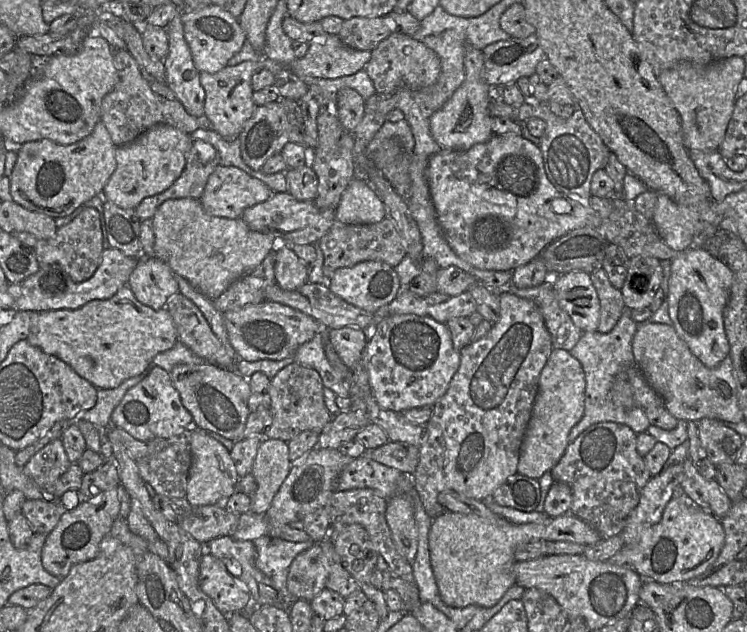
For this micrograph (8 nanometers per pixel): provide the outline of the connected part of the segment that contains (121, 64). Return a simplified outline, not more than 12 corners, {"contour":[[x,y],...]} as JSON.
{"contour":[[113,49],[119,82],[100,119],[116,146],[156,124],[212,130],[167,83],[145,79],[127,49]]}

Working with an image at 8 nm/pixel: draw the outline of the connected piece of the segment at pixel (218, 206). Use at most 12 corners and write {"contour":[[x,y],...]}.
{"contour":[[217,166],[200,202],[240,218],[272,190],[233,166]]}

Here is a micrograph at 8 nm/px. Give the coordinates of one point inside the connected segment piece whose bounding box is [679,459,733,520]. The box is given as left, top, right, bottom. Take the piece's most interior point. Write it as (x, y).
(706, 494)

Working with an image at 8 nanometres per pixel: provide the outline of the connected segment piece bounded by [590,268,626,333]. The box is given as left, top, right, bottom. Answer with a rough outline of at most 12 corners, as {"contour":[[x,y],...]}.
{"contour":[[602,268],[590,273],[600,303],[596,331],[608,333],[626,308]]}

